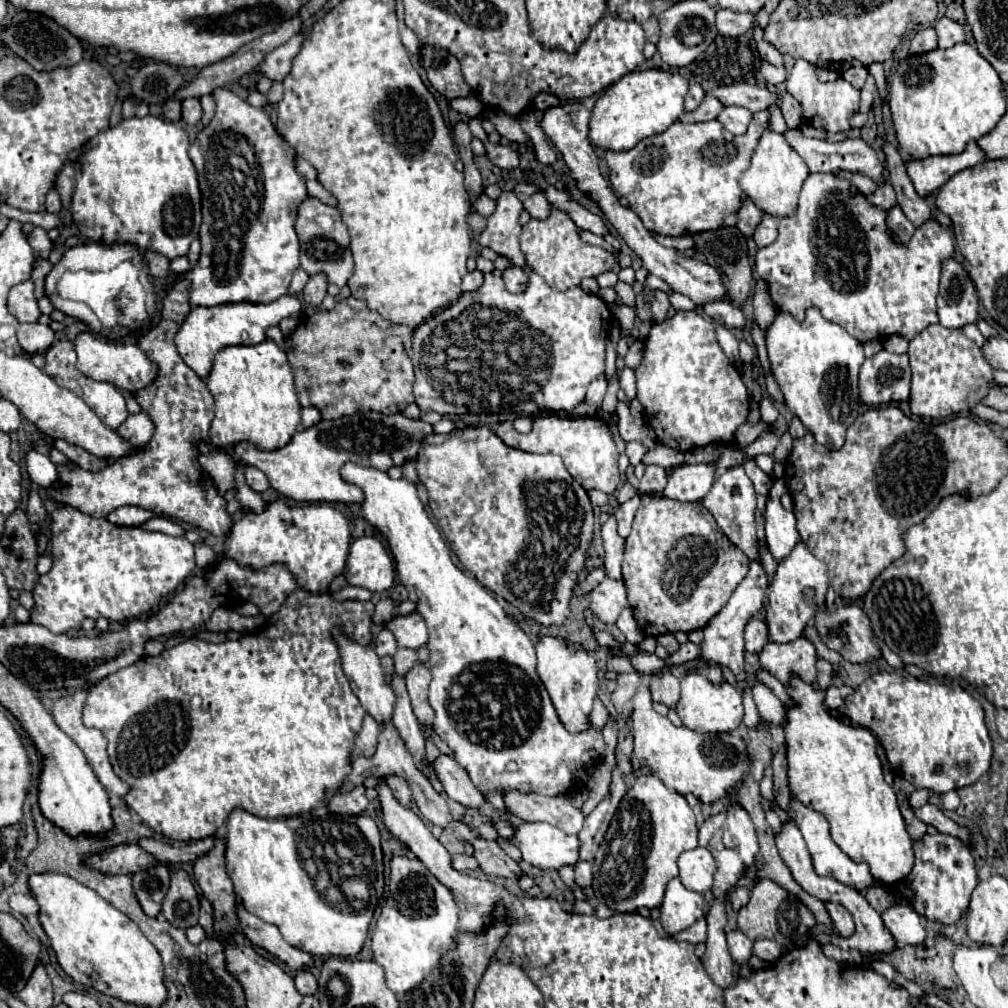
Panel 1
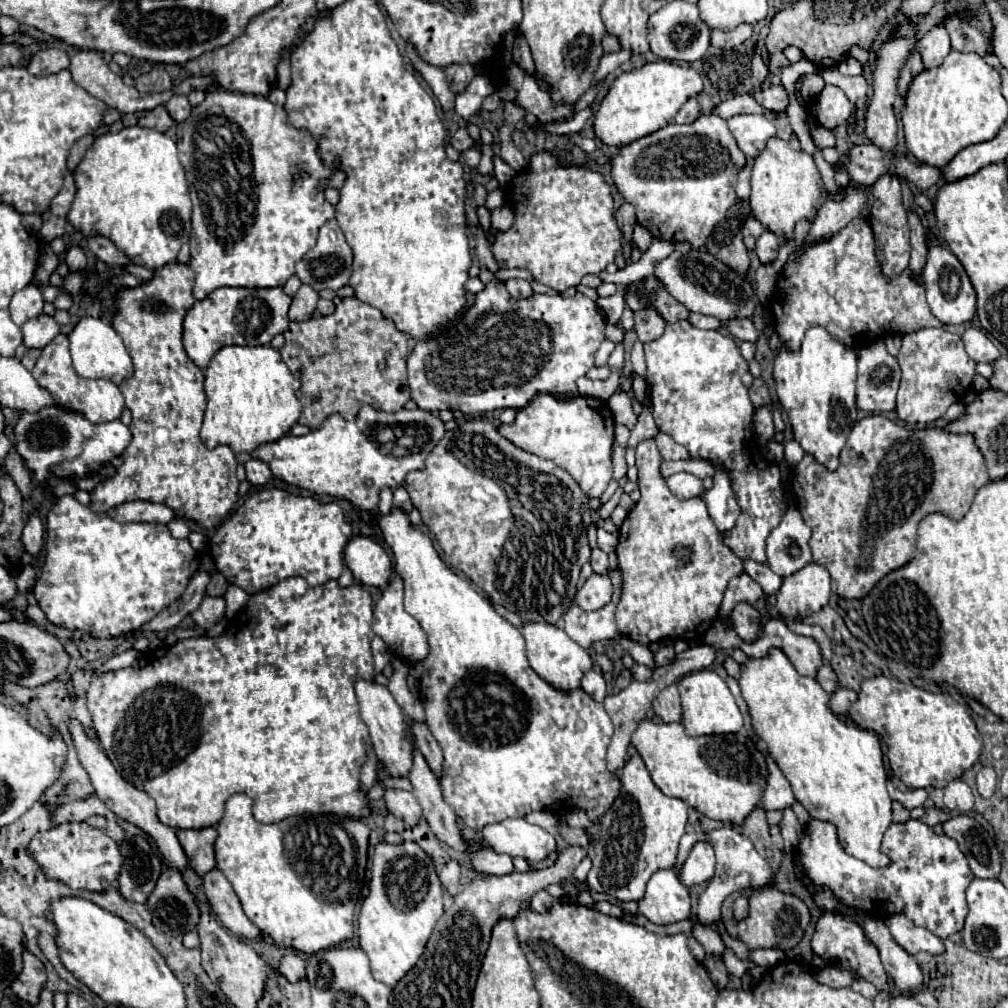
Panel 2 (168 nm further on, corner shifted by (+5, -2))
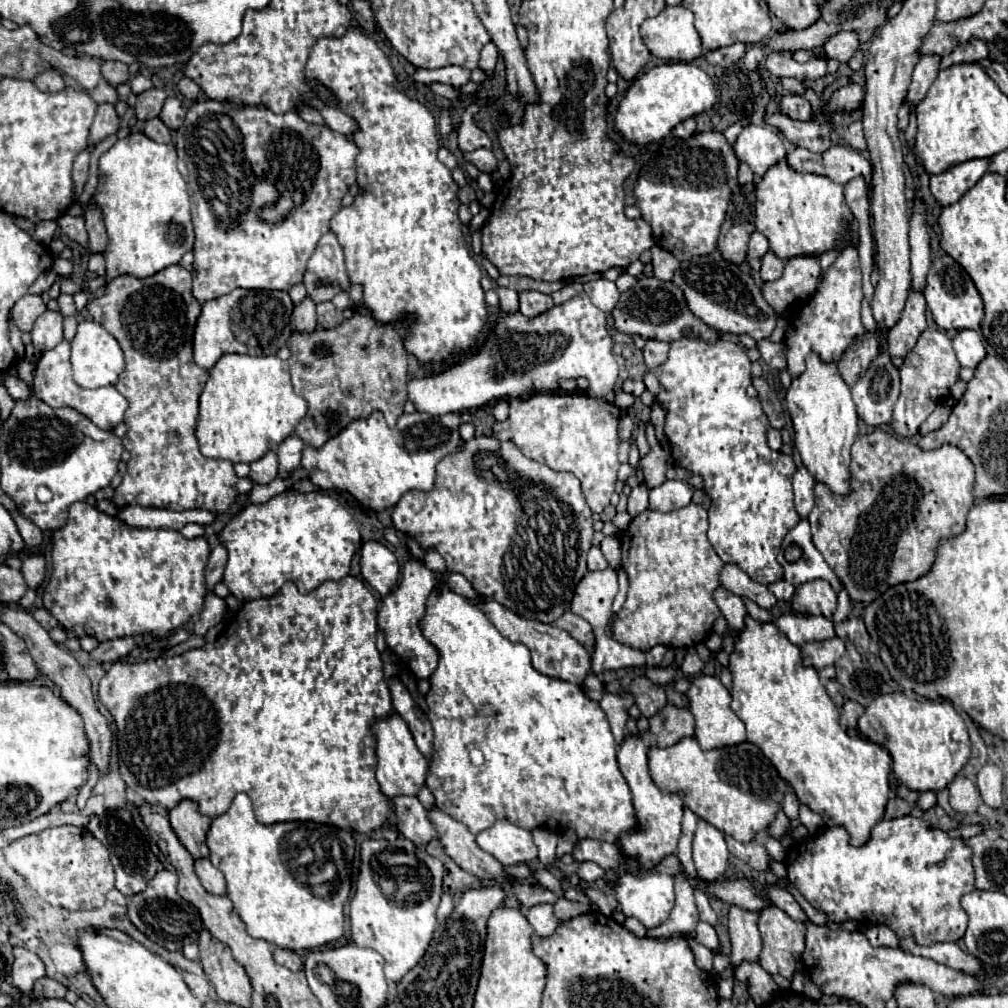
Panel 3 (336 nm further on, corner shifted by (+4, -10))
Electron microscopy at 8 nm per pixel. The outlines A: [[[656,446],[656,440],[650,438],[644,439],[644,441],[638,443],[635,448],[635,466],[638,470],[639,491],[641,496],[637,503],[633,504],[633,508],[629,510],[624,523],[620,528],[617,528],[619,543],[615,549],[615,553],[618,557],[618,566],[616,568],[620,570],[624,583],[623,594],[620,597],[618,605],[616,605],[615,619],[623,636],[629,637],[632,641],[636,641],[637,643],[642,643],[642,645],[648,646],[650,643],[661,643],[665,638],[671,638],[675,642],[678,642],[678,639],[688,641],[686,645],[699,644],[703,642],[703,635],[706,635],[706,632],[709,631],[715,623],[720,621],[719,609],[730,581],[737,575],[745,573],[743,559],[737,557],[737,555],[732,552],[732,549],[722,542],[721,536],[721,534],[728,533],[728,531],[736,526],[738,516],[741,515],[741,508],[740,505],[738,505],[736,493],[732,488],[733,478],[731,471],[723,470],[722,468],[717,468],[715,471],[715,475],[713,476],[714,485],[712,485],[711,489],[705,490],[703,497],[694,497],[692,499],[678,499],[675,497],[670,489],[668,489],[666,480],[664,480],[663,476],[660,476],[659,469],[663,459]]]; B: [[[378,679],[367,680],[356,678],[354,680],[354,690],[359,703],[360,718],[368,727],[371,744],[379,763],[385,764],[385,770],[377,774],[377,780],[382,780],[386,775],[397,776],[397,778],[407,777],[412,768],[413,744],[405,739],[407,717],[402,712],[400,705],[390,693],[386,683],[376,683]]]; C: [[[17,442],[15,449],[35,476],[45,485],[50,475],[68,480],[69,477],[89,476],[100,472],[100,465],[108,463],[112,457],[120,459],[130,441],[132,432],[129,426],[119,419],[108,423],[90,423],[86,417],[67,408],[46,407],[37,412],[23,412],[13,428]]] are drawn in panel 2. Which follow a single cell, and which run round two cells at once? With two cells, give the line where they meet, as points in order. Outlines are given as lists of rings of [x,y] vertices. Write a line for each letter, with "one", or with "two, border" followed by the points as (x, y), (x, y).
A: two, border (702, 497), (714, 526), (721, 533)
B: one
C: one

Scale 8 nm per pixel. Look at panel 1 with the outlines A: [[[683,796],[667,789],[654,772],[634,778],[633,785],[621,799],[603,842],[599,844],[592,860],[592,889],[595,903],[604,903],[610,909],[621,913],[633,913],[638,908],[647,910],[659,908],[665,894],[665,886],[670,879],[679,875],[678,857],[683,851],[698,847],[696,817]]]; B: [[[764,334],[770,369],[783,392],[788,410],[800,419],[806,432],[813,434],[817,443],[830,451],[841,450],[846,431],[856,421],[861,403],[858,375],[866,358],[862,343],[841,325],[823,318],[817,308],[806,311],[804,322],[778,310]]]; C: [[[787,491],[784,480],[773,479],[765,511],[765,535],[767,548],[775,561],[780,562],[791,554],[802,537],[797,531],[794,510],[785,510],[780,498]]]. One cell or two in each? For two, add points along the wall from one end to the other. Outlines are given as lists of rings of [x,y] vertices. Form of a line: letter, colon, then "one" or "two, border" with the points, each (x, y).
A: one
B: one
C: one

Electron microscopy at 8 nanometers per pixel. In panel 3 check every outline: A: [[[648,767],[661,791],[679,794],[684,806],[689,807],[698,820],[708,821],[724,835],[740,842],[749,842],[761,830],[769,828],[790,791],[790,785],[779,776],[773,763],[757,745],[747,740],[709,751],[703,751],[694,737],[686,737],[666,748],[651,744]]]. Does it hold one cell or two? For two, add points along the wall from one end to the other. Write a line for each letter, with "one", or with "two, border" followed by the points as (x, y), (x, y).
A: one

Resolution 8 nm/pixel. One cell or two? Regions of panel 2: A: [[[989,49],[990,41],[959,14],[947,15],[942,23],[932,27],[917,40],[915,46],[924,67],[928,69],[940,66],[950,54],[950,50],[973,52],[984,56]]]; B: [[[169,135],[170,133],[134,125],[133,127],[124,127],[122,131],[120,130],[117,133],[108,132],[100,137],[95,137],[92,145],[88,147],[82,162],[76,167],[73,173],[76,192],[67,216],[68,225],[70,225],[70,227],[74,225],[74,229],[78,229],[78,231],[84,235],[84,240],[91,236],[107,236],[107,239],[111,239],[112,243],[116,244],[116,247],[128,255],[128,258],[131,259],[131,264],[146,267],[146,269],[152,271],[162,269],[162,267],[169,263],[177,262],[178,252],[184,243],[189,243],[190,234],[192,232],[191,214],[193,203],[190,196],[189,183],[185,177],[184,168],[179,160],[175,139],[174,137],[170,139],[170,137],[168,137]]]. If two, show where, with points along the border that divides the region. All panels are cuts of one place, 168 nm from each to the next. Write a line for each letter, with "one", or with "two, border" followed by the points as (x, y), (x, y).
A: two, border (942, 23), (948, 36), (952, 49)
B: one

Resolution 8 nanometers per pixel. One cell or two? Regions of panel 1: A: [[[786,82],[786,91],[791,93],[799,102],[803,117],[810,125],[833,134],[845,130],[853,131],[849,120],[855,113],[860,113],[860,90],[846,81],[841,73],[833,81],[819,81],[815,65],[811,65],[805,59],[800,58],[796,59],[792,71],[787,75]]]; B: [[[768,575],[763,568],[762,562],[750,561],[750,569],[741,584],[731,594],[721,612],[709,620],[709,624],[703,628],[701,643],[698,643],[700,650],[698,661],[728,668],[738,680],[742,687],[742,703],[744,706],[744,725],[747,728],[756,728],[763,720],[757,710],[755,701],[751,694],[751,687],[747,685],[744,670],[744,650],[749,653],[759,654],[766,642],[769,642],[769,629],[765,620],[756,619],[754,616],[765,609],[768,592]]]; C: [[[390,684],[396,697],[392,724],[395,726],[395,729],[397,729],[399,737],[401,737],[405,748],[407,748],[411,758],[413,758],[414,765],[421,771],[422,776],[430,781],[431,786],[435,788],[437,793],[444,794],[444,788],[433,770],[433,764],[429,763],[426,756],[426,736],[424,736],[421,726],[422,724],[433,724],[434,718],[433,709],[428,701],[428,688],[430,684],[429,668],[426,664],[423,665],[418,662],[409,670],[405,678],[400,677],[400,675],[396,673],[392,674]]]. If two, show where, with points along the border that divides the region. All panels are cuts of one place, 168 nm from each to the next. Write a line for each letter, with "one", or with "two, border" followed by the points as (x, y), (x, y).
A: one
B: two, border (753, 617), (745, 623), (743, 629), (744, 649)
C: two, border (404, 678), (412, 710), (420, 725)

